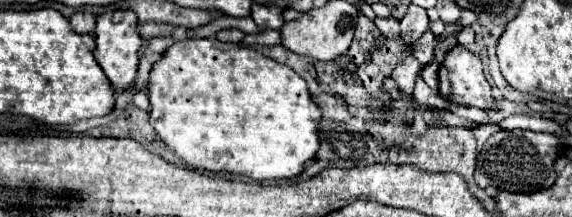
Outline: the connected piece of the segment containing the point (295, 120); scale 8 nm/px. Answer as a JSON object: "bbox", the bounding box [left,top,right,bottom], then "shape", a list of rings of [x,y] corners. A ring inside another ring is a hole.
{"bbox":[148,38,320,182],"shape":[[[216,38],[178,40],[158,62],[154,62],[150,70],[148,98],[150,126],[188,168],[246,176],[258,182],[288,180],[298,176],[318,150],[320,108],[312,102],[306,82],[292,72],[292,68],[246,46],[220,42]]]}

